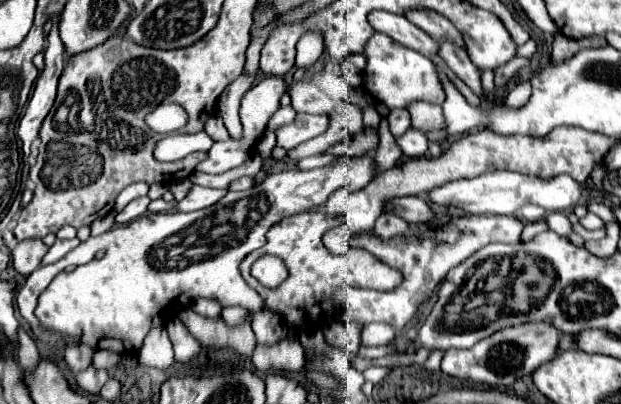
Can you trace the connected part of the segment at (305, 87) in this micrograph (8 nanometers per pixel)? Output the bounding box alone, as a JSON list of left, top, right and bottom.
[290,82,334,116]

